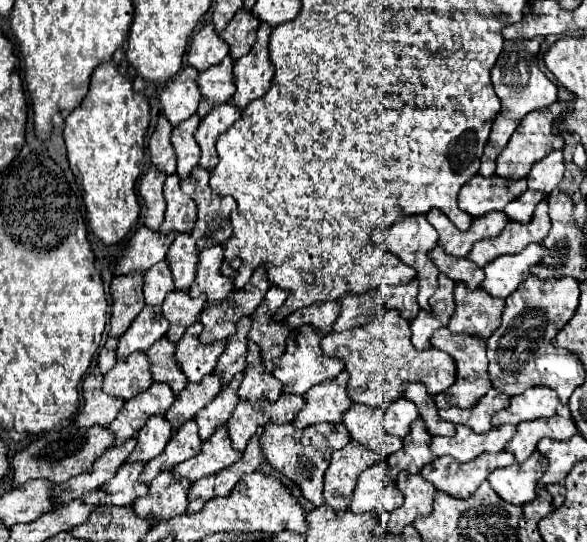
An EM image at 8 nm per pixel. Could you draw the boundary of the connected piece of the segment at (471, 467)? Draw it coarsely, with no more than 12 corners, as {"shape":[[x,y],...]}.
{"shape":[[508,451],[458,463],[438,457],[422,477],[438,491],[470,497],[498,467],[514,463]]}

